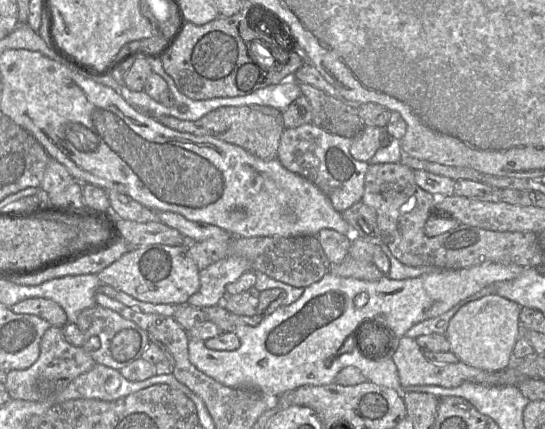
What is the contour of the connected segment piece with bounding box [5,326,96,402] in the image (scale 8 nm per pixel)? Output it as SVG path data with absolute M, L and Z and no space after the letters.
M51 326L40 342L40 355L36 362L25 370L10 370L6 374L5 387L14 400L33 402L46 401L57 396L71 381L91 370L96 362L82 347L69 344L63 329Z

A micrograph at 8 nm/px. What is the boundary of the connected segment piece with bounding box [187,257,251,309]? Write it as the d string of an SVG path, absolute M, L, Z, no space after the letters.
M227 257L199 271L200 288L187 303L197 308L217 305L226 292L226 286L251 270L247 259Z

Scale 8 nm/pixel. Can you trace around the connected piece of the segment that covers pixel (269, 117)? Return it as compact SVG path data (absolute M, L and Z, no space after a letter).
M266 105L221 107L196 121L180 120L171 116L161 116L155 119L164 126L179 132L187 132L194 135L210 135L225 142L238 145L263 160L277 158L281 135L284 131L282 112Z

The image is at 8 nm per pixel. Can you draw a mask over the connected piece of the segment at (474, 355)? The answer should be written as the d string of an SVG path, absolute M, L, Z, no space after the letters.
M497 294L486 295L462 306L451 318L446 330L450 351L459 361L487 372L507 369L513 362L513 349L522 335L521 307Z

